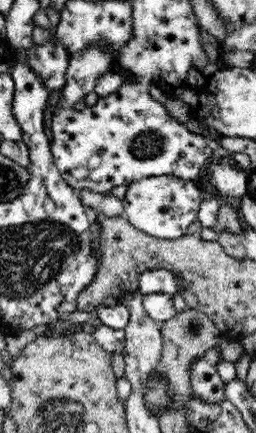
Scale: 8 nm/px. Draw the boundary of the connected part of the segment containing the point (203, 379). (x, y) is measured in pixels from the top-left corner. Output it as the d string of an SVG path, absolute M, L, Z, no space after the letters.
M198 357L190 365L192 391L204 403L216 405L225 399L225 381L207 357Z

